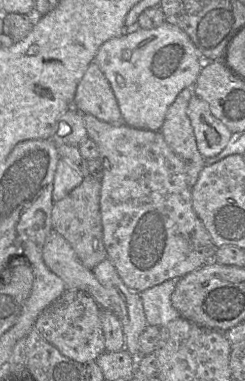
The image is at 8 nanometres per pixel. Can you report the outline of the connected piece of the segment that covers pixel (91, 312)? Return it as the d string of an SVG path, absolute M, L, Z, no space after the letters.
M66 290L41 312L33 328L62 355L85 365L106 351L100 312L99 305L86 292Z

